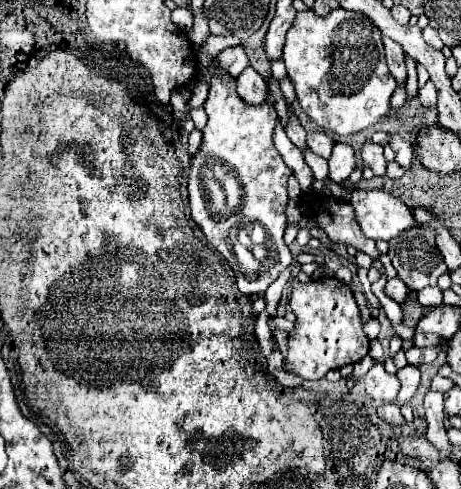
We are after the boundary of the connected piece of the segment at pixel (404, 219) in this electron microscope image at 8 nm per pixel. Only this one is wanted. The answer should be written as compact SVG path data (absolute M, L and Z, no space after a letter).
M354 190L350 204L366 238L392 240L416 222L410 208L386 190Z

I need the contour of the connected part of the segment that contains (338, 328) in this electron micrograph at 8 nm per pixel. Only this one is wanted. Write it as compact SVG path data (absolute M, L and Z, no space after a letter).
M318 278L306 284L294 284L290 308L296 314L296 330L288 342L288 372L304 380L320 380L328 370L360 362L368 354L370 342L362 330L354 294L338 278Z

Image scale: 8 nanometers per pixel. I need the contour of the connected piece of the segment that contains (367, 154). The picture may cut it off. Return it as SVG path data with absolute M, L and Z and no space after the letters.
M368 142L362 146L362 160L366 162L366 166L372 168L374 176L384 176L386 174L386 158L384 158L384 150L380 144Z

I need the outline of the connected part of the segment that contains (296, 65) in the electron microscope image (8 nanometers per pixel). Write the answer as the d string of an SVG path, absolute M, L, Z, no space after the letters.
M300 12L286 34L284 56L286 72L294 82L296 98L302 110L324 130L334 136L348 136L366 126L380 122L390 110L390 96L396 88L396 80L390 74L384 58L382 34L370 20L318 20L314 12Z

